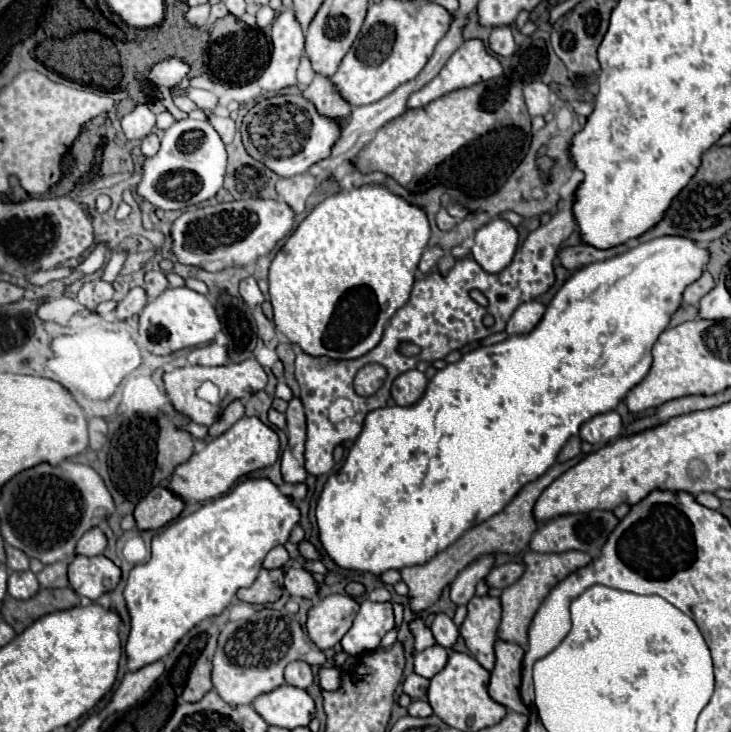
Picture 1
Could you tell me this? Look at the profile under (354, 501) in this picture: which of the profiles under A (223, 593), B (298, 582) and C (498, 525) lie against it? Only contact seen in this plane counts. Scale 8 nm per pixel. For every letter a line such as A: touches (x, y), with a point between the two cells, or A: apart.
A: apart
B: apart
C: touches (478, 523)

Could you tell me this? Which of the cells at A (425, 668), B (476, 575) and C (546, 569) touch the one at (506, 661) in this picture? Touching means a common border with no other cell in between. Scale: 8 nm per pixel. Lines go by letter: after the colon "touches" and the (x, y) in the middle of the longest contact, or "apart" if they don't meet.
A: apart
B: apart
C: touches (512, 642)

